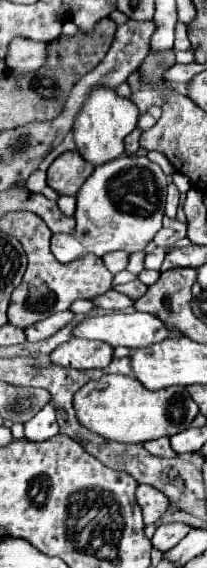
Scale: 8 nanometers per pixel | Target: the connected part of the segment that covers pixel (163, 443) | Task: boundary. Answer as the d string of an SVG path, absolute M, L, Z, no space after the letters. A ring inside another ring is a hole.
M159 437L145 443L145 449L157 457L177 457L177 453L169 445L169 437Z

